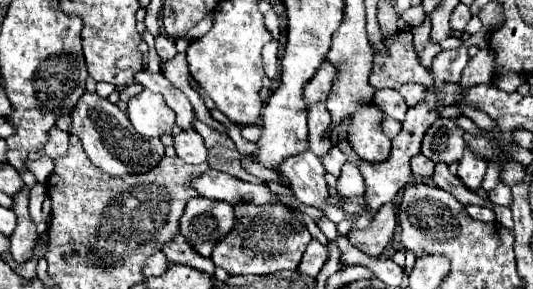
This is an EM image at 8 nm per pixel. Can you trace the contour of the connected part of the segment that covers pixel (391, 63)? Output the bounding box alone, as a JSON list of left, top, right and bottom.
[370,31,434,89]

